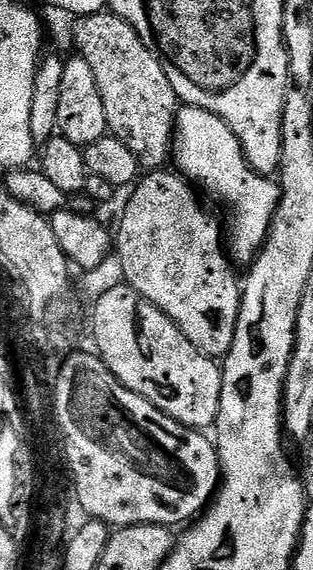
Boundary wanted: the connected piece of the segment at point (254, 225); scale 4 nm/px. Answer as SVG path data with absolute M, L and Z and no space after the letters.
M179 105L174 116L172 162L178 165L175 166L177 173L183 178L197 184L203 191L206 189L216 201L226 205L230 213L228 253L239 267L253 266L270 234L274 213L278 211L282 199L281 185L273 177L257 174L251 168L240 140L218 114L195 106Z

